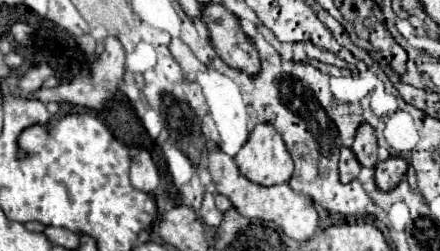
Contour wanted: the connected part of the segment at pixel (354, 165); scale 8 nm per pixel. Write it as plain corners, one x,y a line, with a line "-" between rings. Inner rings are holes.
348,147
340,149
340,163
338,163
338,167
340,167
340,181
342,183
354,181
358,177
358,173
360,173
360,163
358,163
356,155
352,153
352,149
348,149

